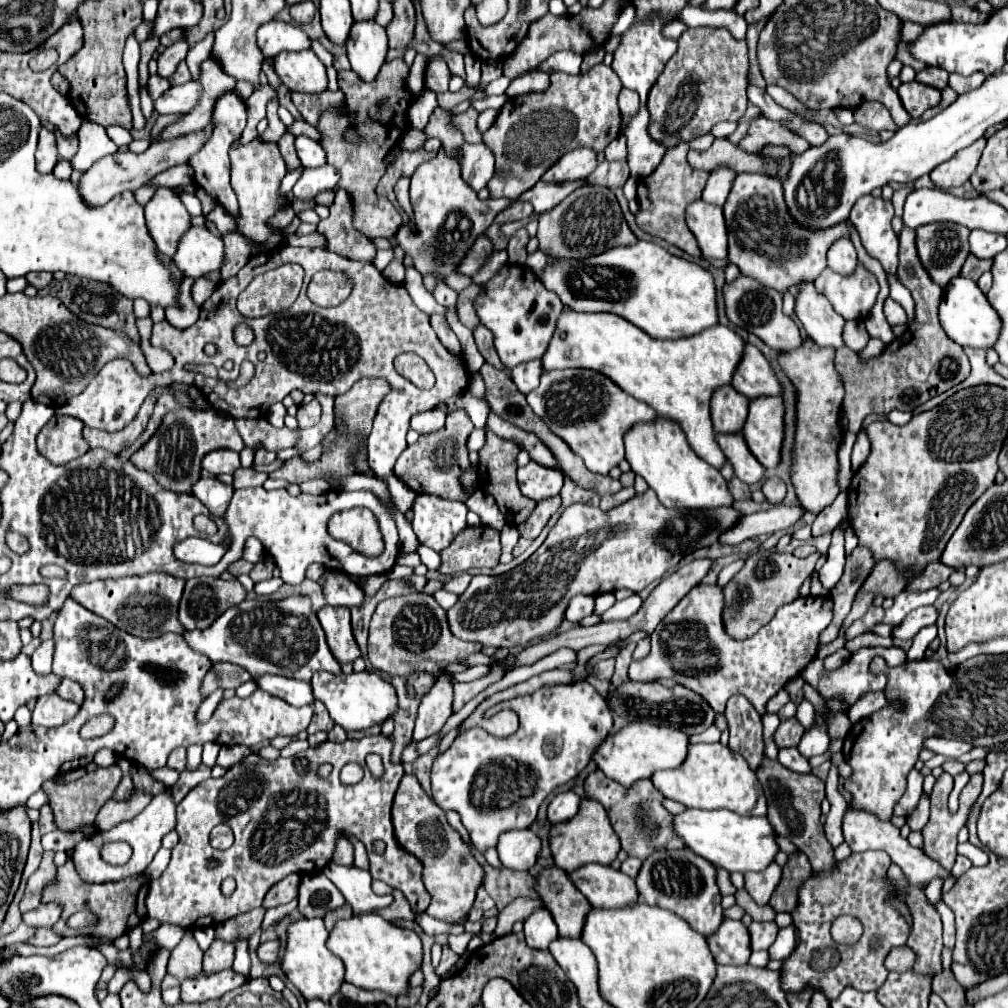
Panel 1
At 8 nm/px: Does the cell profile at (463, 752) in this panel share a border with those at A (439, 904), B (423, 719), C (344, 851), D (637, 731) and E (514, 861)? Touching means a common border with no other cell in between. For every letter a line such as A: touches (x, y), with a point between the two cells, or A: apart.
A: touches (437, 804)
B: apart
C: apart
D: touches (599, 745)
E: touches (508, 831)

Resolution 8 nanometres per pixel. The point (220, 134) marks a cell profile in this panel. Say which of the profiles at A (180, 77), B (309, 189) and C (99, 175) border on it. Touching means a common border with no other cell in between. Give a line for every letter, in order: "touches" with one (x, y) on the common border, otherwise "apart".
A: apart
B: apart
C: touches (205, 142)

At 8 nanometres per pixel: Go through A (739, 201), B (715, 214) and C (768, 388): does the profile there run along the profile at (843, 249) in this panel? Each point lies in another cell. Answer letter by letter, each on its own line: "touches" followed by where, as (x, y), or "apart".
A: touches (831, 245)
B: apart
C: apart

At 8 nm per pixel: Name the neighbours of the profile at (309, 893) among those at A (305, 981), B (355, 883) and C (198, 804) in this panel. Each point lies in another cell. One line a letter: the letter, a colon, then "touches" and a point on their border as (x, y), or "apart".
A: touches (314, 917)
B: touches (335, 885)
C: touches (312, 872)

